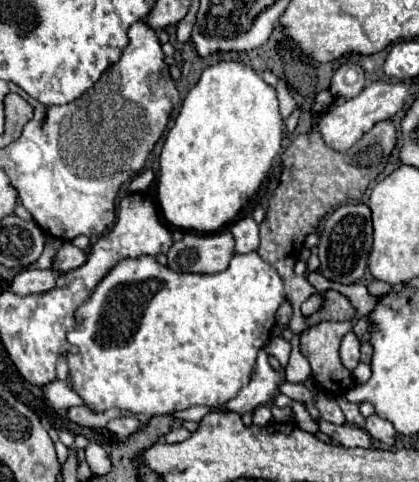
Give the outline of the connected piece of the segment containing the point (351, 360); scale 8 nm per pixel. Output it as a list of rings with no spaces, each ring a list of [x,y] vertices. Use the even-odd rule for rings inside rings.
[[[348,332],[344,338],[342,338],[342,344],[340,344],[340,358],[342,358],[342,364],[348,368],[348,370],[354,370],[360,362],[360,338],[354,334],[354,332]]]

